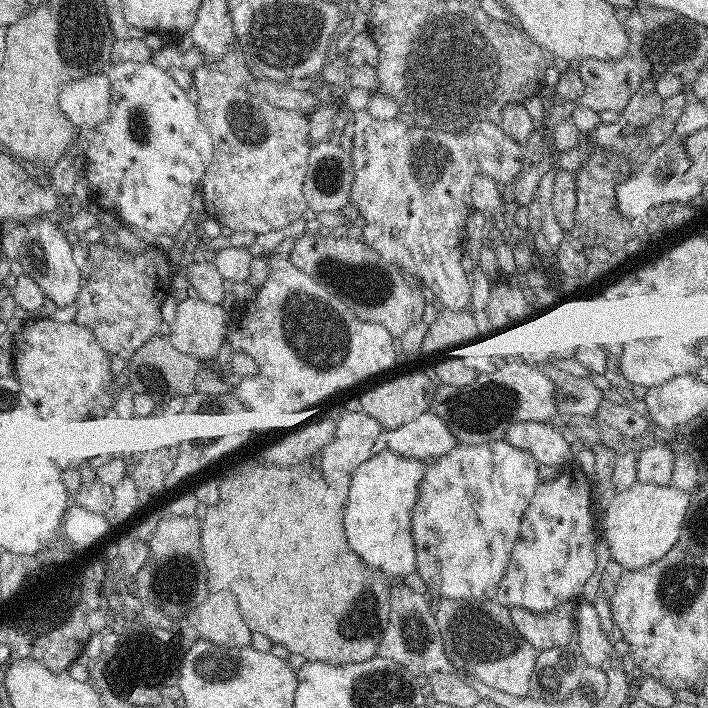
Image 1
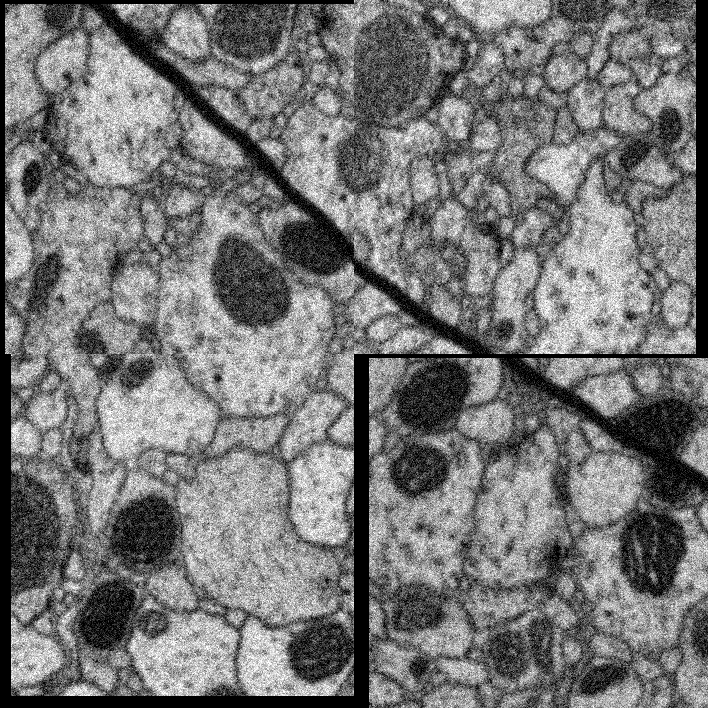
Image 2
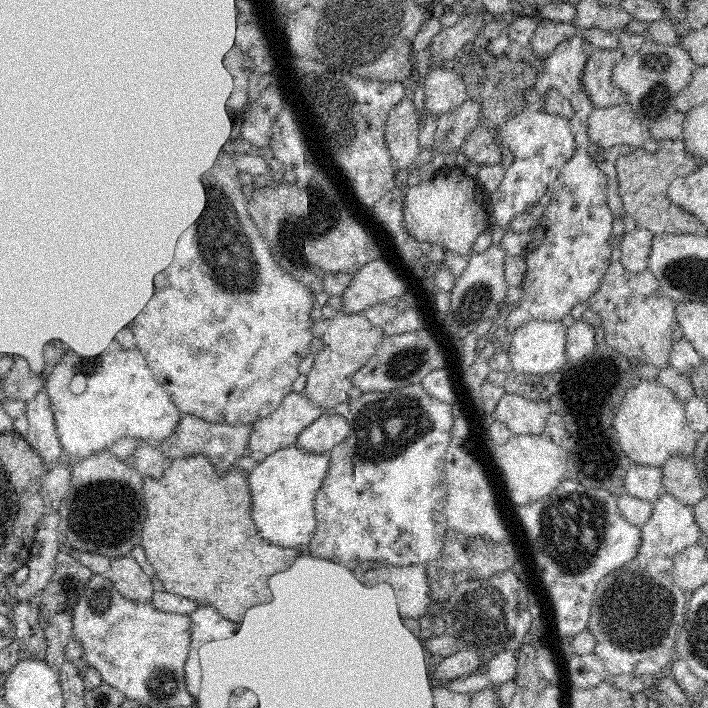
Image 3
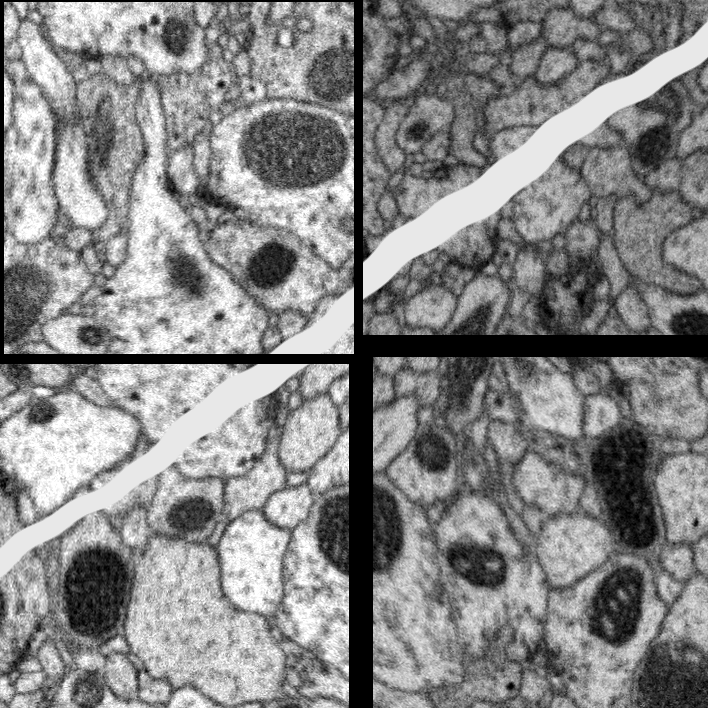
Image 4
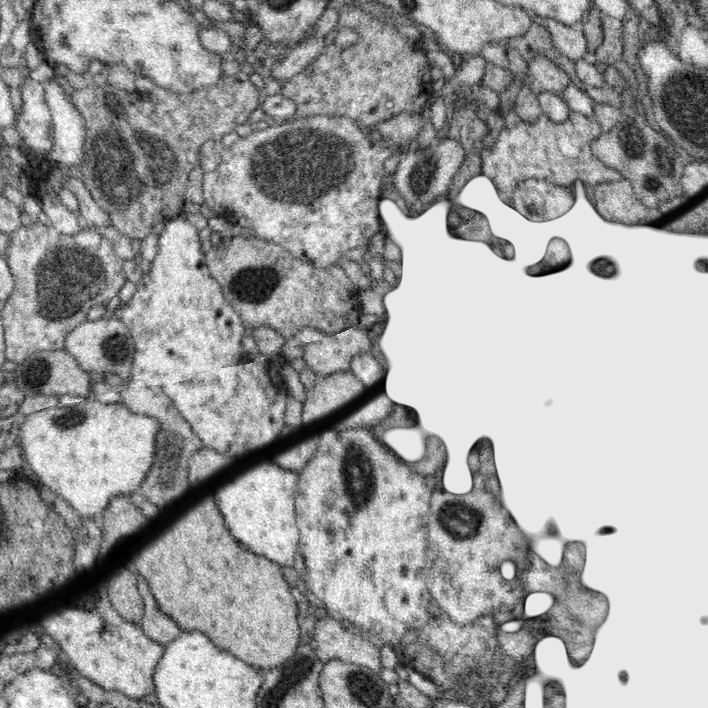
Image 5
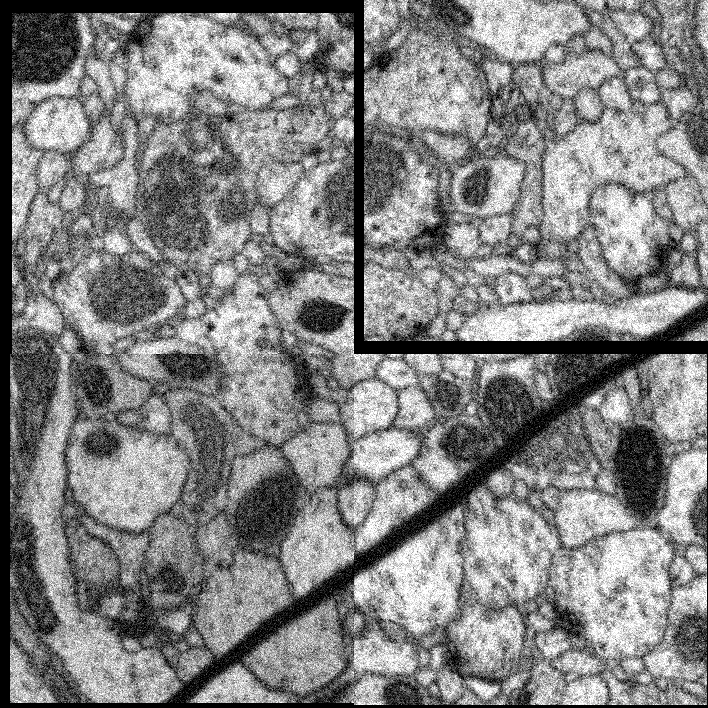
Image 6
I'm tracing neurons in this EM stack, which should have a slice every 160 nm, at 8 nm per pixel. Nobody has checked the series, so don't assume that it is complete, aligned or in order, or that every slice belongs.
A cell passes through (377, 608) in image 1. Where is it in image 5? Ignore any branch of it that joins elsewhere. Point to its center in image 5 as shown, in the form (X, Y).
(199, 575)

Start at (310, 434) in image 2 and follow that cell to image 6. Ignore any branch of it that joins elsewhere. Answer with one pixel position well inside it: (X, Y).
(318, 454)

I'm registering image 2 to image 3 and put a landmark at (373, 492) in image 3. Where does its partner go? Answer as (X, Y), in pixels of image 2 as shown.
(398, 538)

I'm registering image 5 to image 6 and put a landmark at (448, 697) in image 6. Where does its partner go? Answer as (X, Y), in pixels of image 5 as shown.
(396, 691)

